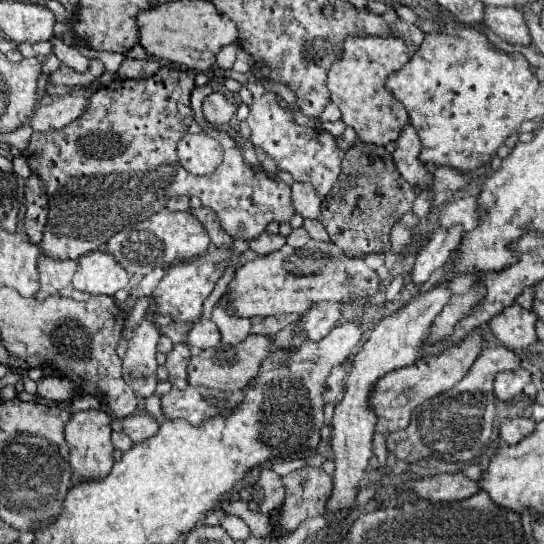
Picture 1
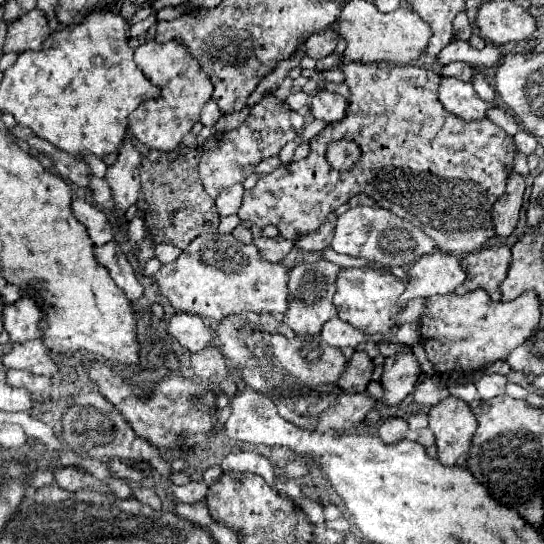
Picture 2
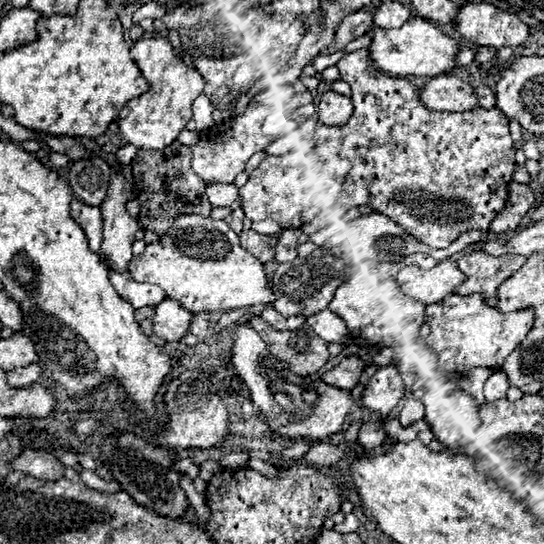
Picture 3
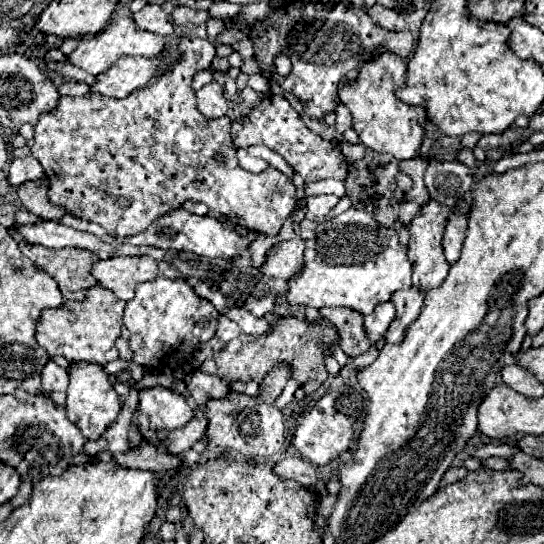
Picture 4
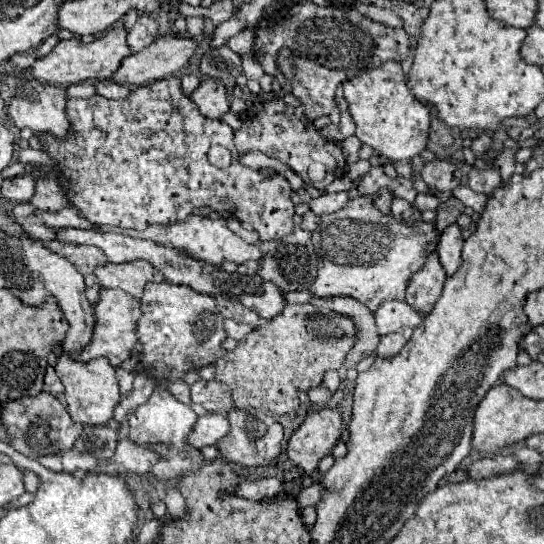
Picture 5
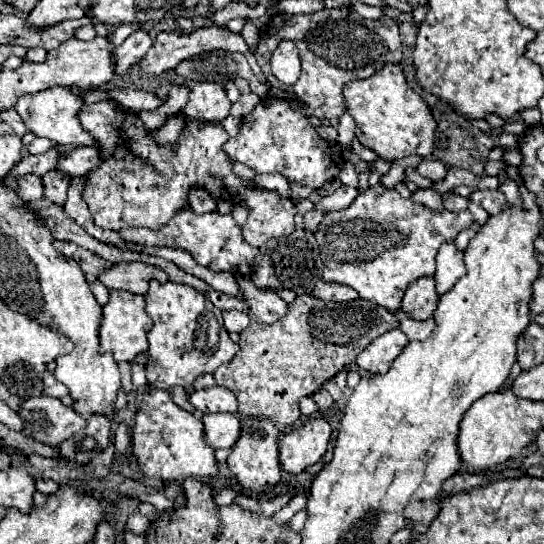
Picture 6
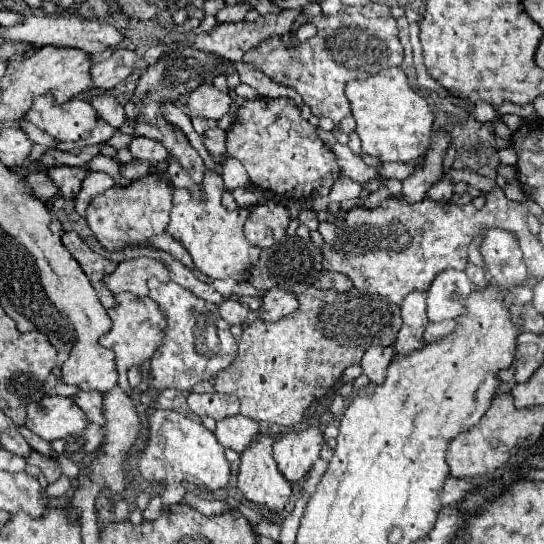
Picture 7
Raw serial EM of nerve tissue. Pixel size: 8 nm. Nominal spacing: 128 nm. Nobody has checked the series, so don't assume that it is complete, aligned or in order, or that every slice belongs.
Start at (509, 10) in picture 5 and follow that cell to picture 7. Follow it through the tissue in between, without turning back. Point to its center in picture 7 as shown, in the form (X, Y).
(543, 6)

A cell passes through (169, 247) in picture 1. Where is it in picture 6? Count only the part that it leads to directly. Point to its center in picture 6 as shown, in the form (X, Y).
(216, 243)

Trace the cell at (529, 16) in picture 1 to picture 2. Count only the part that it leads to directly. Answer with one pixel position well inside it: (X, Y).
(25, 2)

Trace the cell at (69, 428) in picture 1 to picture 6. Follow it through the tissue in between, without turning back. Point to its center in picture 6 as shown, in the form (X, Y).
(13, 249)

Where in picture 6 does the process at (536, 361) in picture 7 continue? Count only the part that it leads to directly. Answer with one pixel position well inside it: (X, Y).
(533, 347)

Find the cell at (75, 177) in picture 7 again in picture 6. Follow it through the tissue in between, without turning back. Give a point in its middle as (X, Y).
(55, 184)

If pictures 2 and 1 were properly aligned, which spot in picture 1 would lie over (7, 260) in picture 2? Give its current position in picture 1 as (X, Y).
(536, 260)

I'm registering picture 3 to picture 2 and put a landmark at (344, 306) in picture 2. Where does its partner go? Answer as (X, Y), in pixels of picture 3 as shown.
(340, 299)

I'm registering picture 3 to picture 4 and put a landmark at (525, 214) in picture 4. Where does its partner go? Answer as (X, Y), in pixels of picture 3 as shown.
(14, 207)

